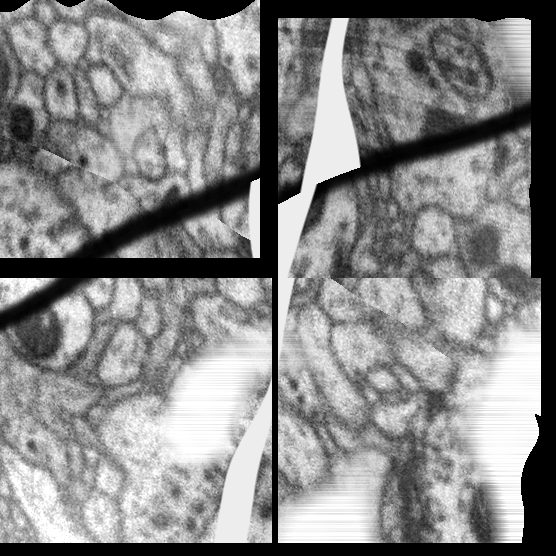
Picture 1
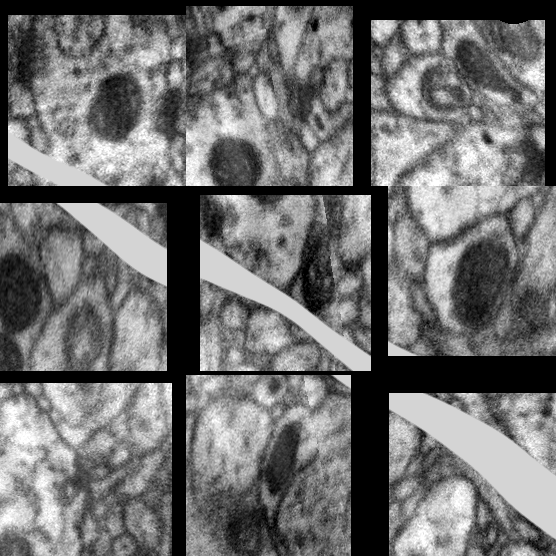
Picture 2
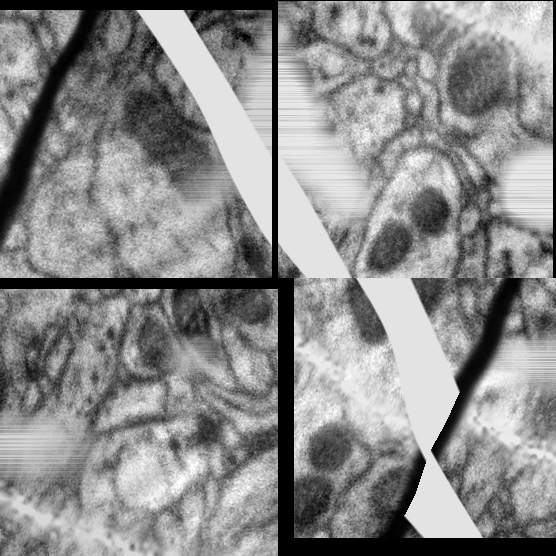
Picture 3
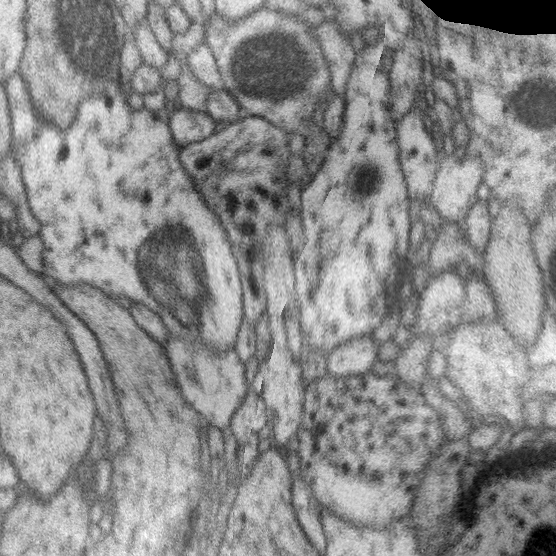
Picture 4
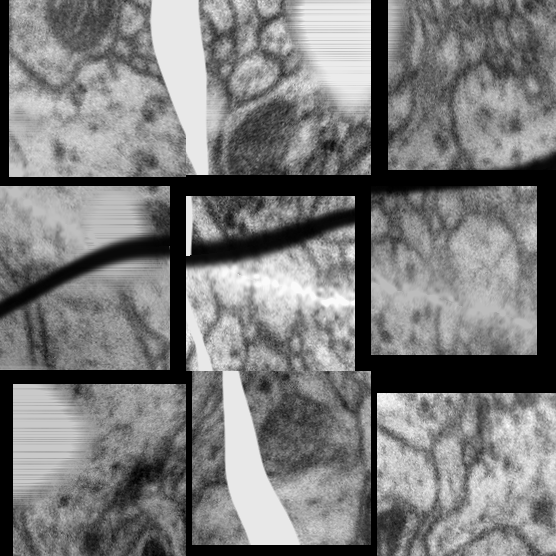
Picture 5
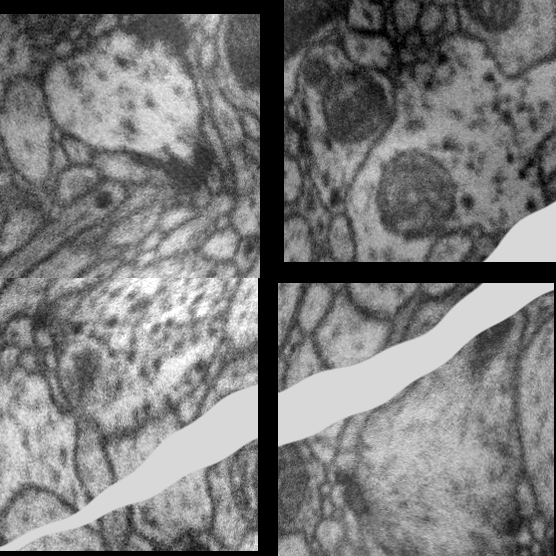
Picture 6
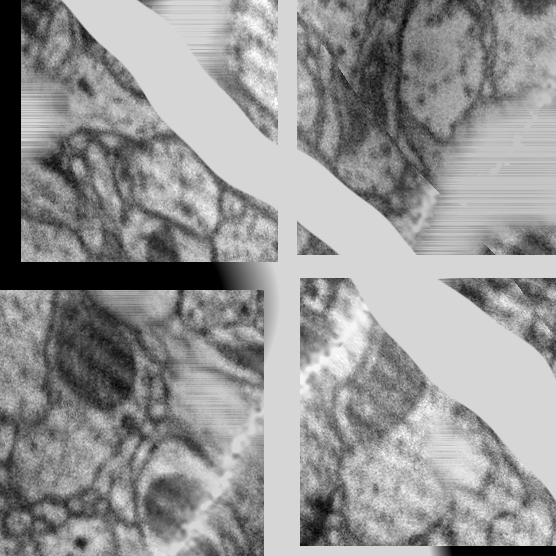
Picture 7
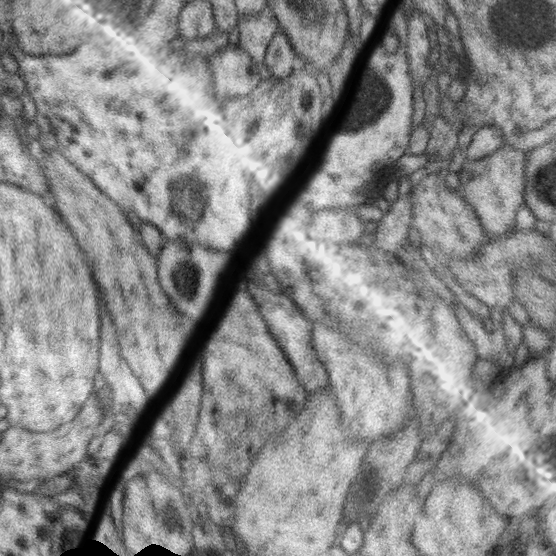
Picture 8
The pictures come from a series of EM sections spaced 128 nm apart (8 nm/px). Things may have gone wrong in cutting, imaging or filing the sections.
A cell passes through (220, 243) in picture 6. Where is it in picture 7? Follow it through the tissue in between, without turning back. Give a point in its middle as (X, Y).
(374, 167)

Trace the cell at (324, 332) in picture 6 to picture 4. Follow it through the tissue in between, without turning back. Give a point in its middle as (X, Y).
(213, 388)

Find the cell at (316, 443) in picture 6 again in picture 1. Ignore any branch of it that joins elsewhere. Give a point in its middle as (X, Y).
(120, 363)

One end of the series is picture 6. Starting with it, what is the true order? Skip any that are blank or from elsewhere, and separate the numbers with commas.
6, 5, 4, 8, 1, 2, 3, 7

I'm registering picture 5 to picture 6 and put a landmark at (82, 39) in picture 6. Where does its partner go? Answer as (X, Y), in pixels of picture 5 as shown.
(540, 78)

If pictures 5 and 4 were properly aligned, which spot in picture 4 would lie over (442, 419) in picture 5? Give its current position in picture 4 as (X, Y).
(433, 500)

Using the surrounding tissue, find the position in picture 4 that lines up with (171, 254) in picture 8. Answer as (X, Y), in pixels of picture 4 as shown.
(164, 327)

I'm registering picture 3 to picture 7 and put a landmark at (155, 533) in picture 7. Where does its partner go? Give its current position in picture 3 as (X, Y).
(451, 233)

